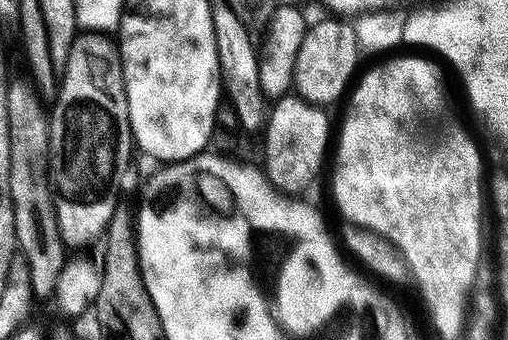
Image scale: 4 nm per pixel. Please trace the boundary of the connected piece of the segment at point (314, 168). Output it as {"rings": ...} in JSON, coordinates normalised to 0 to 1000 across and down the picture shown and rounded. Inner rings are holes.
{"rings":[[[561,279],[545,288],[530,312],[520,394],[524,418],[516,450],[524,459],[520,512],[549,568],[587,574],[626,521],[634,482],[644,482],[646,441],[654,426],[650,356],[642,347],[644,324],[632,309],[616,309],[585,279]],[[642,435],[644,450],[642,450]]]}

